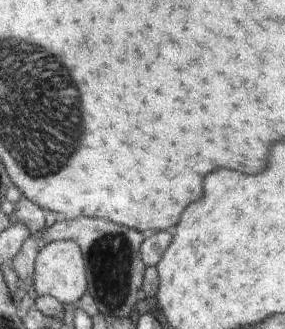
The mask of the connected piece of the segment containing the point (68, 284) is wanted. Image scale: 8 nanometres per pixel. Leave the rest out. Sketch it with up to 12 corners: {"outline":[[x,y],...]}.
{"outline":[[77,241],[37,253],[34,289],[76,304],[88,290]]}

